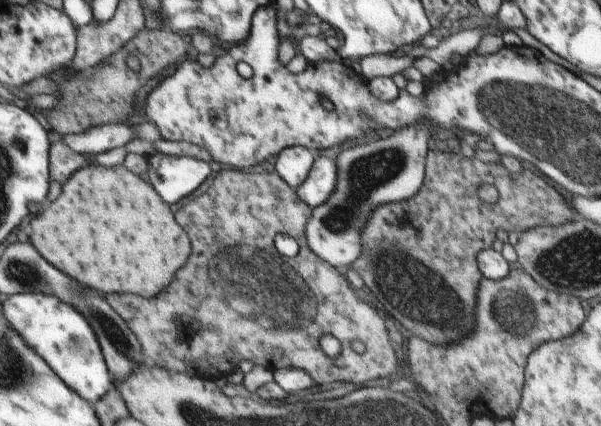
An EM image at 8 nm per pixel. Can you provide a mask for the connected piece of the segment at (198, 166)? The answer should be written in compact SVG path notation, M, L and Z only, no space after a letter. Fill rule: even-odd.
M156 153L147 160L148 178L169 205L192 194L212 174L208 162L191 156Z

